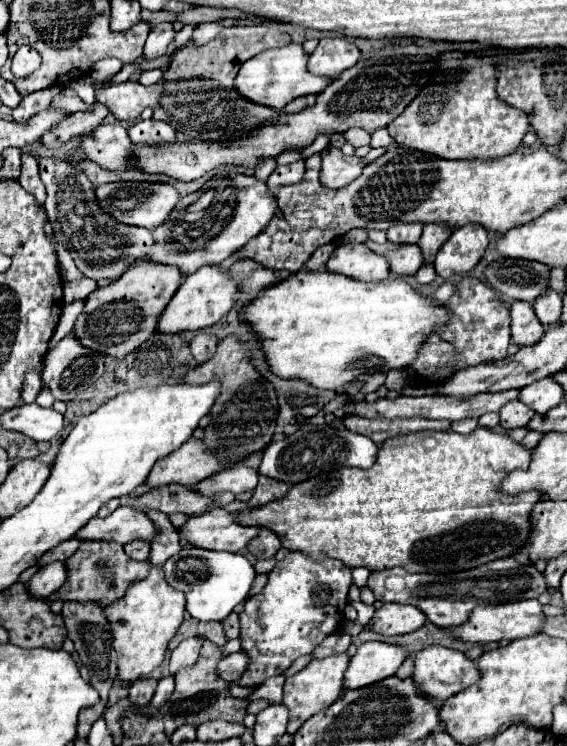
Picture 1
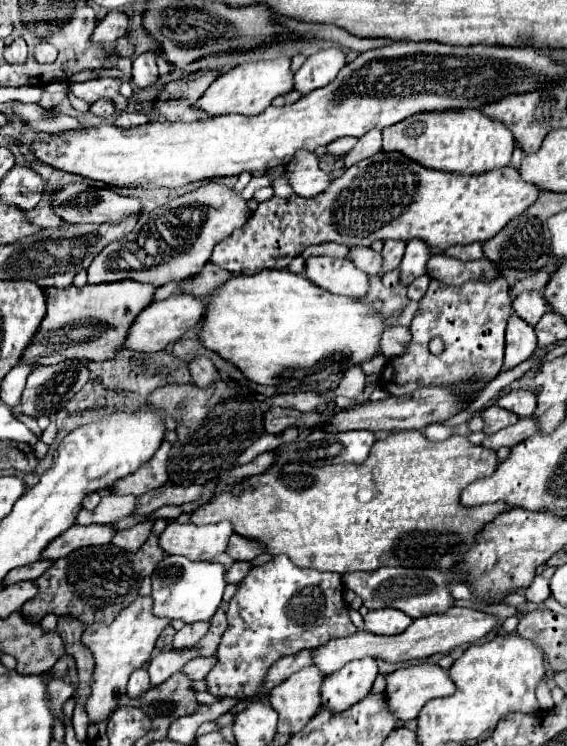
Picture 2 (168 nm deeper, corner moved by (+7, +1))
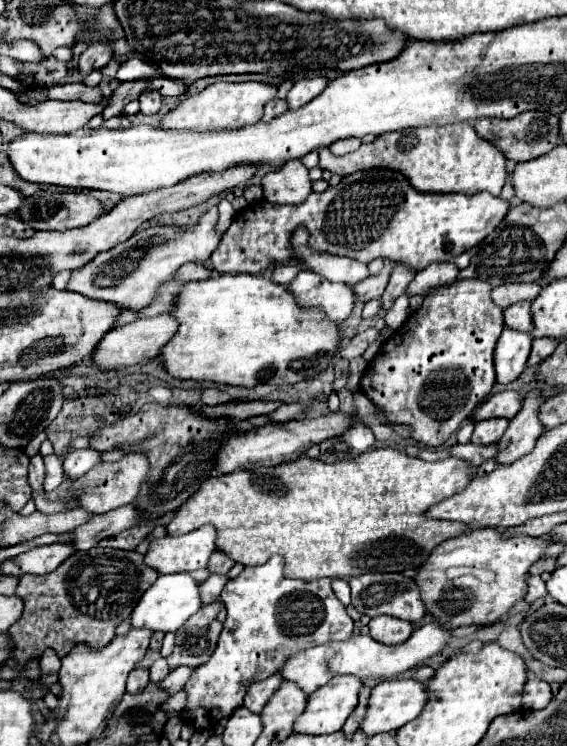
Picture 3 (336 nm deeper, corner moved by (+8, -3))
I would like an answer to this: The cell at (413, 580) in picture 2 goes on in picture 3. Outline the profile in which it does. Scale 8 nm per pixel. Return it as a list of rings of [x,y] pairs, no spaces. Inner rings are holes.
[[[366,573],[358,577],[350,577],[348,583],[352,589],[352,605],[362,615],[368,615],[368,617],[392,615],[392,617],[398,617],[410,623],[418,623],[426,615],[426,605],[412,577],[406,577],[402,573]]]

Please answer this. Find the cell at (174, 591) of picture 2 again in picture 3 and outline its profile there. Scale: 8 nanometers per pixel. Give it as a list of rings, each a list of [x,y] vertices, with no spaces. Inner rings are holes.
[[[190,573],[160,575],[156,583],[142,595],[140,603],[132,611],[132,627],[146,627],[150,631],[178,631],[194,613],[202,609],[200,583]]]

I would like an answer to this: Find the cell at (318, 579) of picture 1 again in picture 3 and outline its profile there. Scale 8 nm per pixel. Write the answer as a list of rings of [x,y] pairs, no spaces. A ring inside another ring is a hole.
[[[280,555],[270,557],[264,565],[246,567],[236,579],[226,583],[220,599],[226,605],[228,617],[218,647],[208,663],[196,667],[190,681],[184,685],[188,691],[186,709],[190,711],[196,729],[212,727],[208,723],[214,723],[238,709],[248,687],[254,681],[278,673],[292,655],[326,641],[352,637],[354,621],[334,595],[330,583],[332,579],[288,579],[284,575],[284,557]]]

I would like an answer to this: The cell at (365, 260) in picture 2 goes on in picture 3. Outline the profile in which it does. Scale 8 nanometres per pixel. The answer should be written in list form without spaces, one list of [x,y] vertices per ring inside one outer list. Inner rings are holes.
[[[298,229],[292,239],[298,259],[306,263],[306,269],[312,269],[312,271],[324,275],[328,281],[340,281],[340,283],[348,283],[348,285],[356,285],[368,277],[368,267],[364,263],[360,263],[356,259],[308,251],[306,239],[308,239],[308,233],[304,229]]]

